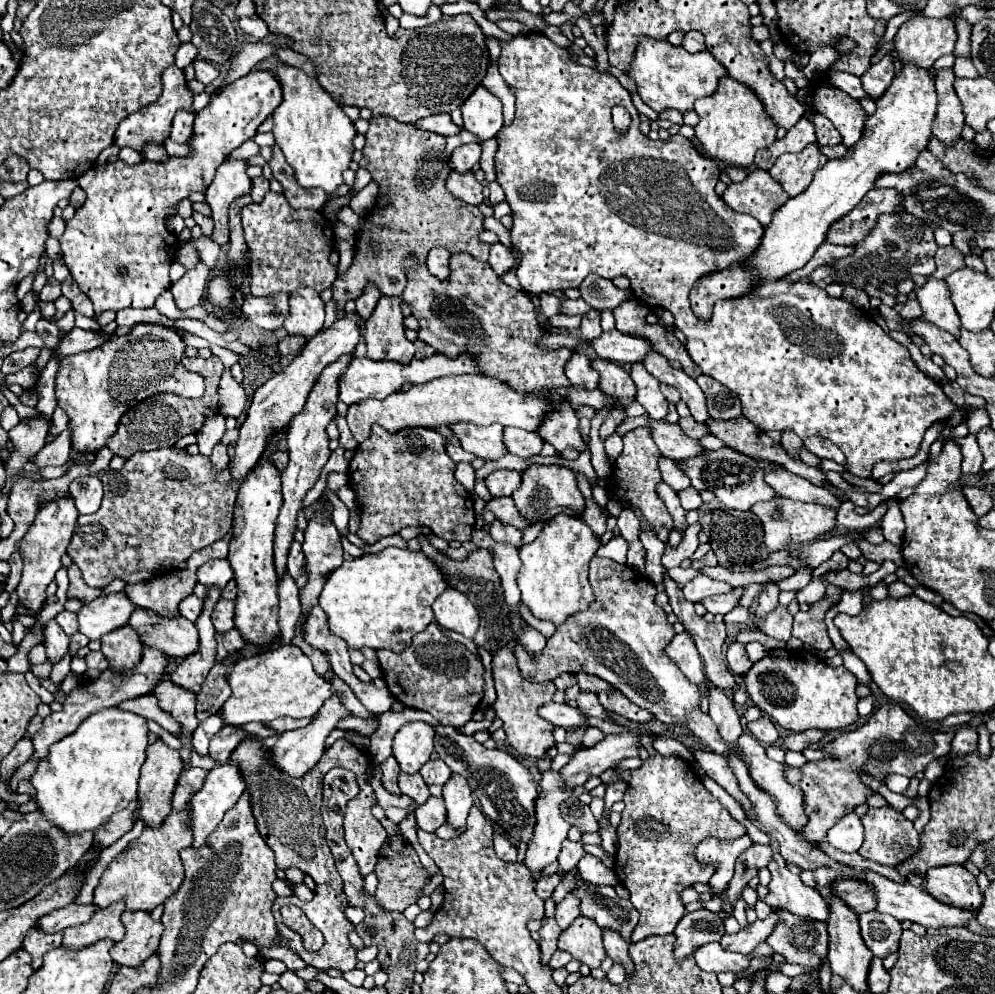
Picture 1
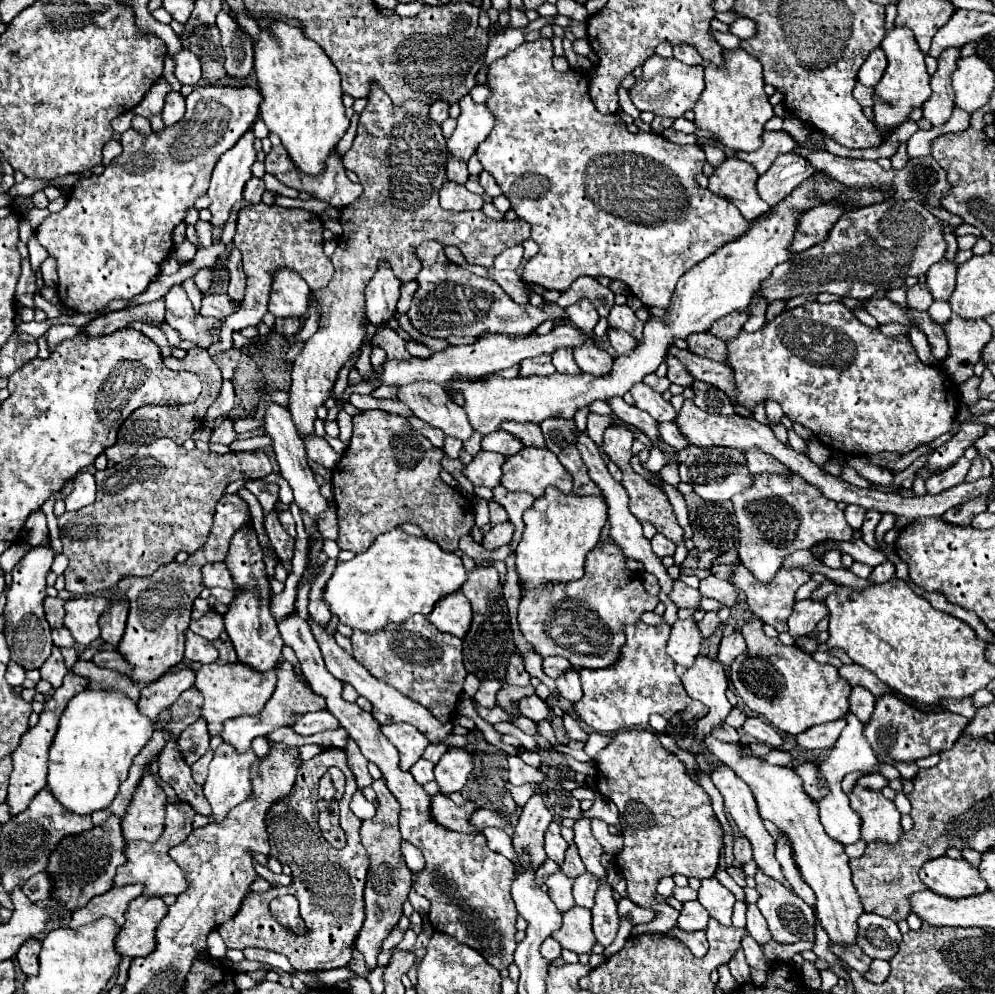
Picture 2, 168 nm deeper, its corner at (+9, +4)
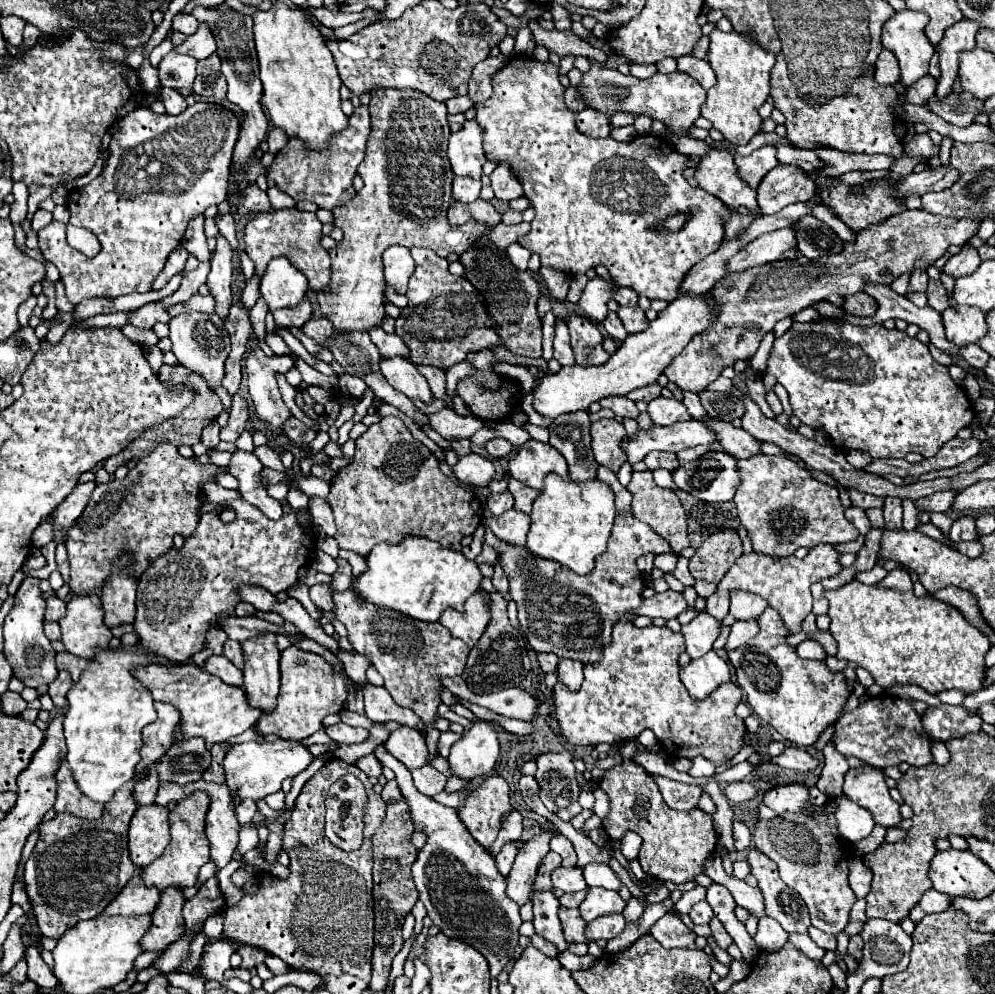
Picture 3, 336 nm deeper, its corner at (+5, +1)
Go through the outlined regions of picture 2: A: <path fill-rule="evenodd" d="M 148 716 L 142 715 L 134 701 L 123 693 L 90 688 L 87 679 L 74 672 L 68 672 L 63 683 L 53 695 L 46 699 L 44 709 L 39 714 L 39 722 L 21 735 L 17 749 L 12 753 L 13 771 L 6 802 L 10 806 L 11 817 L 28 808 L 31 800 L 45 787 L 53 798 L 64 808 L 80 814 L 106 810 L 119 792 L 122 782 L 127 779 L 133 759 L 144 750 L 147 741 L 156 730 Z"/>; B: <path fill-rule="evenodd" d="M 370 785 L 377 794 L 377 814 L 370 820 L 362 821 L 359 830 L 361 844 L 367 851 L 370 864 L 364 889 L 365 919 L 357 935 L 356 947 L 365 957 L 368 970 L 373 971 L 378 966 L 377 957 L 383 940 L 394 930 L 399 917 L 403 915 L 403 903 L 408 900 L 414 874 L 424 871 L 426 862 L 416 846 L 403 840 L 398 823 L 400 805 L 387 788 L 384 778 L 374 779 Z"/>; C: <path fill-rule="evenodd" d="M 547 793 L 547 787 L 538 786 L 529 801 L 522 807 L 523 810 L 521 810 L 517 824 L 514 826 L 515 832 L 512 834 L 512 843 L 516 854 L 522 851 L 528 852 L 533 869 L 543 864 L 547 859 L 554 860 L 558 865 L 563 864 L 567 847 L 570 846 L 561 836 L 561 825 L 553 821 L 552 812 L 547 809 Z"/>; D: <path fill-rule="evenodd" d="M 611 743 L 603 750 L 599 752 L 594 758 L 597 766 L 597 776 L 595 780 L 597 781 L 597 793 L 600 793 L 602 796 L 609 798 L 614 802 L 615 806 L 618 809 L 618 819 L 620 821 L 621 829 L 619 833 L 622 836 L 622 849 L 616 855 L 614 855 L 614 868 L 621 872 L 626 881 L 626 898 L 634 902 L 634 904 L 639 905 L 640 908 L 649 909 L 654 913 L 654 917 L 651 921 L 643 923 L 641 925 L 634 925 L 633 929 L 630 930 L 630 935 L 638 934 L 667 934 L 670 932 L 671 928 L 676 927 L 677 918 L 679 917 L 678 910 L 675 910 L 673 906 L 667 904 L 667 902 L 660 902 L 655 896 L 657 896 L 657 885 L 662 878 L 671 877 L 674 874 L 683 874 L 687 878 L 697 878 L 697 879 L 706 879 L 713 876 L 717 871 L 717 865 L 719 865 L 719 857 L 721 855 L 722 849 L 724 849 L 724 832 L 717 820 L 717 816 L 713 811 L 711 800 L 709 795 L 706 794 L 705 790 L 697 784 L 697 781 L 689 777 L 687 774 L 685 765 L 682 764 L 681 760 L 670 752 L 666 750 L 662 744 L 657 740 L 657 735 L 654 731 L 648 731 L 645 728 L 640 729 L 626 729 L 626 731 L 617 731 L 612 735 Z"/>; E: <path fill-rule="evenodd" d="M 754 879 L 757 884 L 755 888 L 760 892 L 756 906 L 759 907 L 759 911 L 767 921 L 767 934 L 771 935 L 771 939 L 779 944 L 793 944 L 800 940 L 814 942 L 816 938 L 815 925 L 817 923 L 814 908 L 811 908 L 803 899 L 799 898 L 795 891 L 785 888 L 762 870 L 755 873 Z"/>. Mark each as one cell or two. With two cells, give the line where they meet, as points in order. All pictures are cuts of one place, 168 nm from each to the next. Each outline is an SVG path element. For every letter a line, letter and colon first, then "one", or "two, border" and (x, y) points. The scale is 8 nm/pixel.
A: two, border (89, 688), (77, 693), (60, 715), (47, 752), (44, 786)
B: two, border (403, 840), (400, 843), (400, 853), (413, 874)
C: two, border (552, 820), (543, 835), (543, 848), (548, 858)
D: one
E: one

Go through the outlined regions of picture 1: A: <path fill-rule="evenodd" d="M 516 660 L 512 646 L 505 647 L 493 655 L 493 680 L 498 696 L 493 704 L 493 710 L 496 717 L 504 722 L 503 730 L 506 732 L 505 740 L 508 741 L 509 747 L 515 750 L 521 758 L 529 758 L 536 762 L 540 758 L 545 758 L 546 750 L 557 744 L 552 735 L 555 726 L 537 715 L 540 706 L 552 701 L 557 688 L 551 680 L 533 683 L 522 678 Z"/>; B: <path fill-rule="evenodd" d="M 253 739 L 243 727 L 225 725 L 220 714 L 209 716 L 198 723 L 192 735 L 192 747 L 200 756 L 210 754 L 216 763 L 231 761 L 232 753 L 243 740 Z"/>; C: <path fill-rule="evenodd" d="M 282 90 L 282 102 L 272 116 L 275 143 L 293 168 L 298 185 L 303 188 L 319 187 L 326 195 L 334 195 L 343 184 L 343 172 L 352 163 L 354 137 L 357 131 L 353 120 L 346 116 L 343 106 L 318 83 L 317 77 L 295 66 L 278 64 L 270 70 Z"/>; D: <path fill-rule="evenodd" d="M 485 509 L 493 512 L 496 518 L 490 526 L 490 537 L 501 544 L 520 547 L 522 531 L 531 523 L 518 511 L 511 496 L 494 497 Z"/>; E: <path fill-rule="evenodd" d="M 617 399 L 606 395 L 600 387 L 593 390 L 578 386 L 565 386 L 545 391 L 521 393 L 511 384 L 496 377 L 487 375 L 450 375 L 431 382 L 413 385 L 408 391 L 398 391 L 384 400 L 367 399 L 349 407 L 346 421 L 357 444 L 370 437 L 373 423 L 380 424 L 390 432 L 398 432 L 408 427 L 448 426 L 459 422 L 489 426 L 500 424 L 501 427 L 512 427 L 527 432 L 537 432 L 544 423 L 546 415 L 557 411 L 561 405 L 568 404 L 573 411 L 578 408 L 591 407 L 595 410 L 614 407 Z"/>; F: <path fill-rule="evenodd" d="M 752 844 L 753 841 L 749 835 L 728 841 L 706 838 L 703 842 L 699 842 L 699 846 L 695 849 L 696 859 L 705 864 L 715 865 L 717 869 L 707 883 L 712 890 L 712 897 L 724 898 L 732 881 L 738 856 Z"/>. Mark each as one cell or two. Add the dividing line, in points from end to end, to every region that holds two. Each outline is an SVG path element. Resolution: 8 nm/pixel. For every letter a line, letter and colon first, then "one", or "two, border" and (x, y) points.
A: one
B: two, border (225, 725), (208, 742), (209, 753)
C: one
D: two, border (496, 519), (503, 520), (521, 531)
E: one
F: one

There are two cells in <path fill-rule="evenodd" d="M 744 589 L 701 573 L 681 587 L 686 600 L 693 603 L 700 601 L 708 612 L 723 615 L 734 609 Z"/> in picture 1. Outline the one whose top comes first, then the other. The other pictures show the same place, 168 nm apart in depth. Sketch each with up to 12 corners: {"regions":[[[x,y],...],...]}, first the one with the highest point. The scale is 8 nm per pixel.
{"regions":[[[700,573],[681,587],[686,600],[733,592],[727,582]],[[745,588],[706,597],[700,601],[712,614],[728,614]]]}

